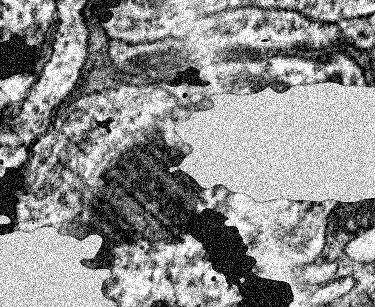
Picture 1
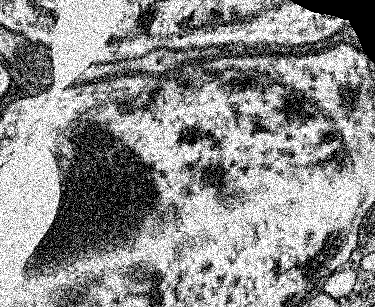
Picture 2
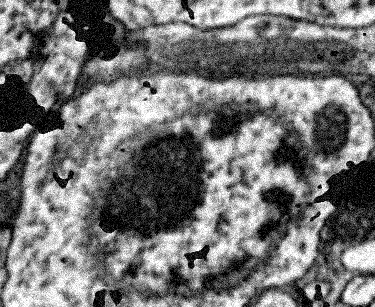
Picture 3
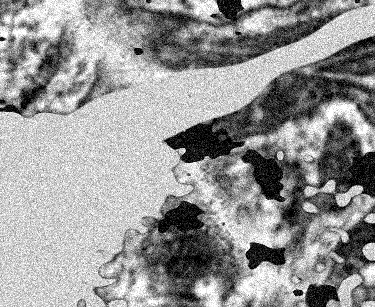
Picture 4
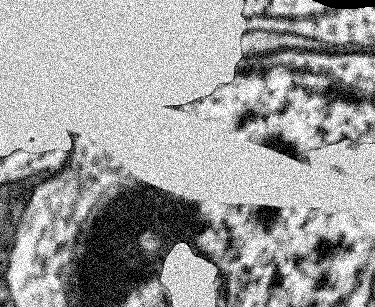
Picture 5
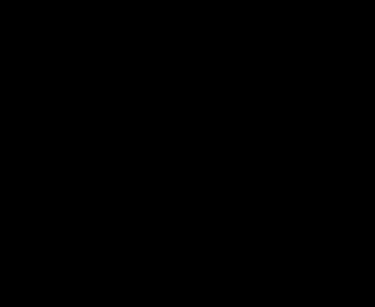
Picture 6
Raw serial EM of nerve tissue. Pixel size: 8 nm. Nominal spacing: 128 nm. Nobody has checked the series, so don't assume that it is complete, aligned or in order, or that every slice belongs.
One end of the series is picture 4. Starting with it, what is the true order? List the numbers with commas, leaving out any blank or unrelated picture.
4, 3, 1, 5, 2

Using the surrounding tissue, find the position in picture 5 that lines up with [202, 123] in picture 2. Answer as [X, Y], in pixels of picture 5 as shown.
[269, 104]

